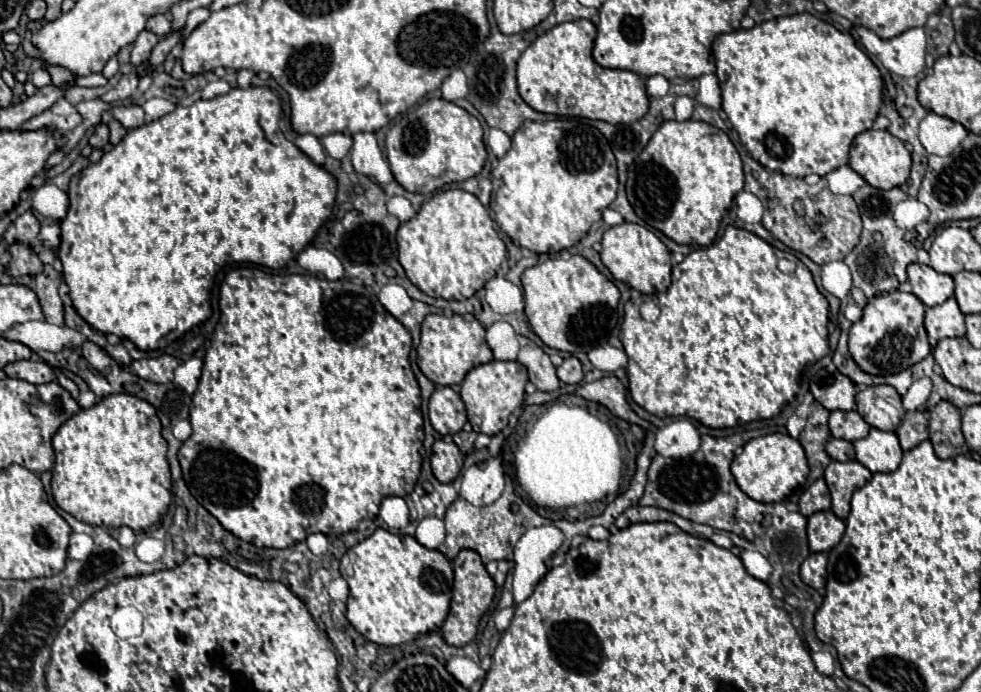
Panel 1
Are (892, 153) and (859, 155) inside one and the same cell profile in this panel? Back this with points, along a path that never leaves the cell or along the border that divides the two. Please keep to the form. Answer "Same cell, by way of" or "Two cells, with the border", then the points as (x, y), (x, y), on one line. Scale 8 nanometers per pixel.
Same cell, by way of (882, 167), (861, 164)

